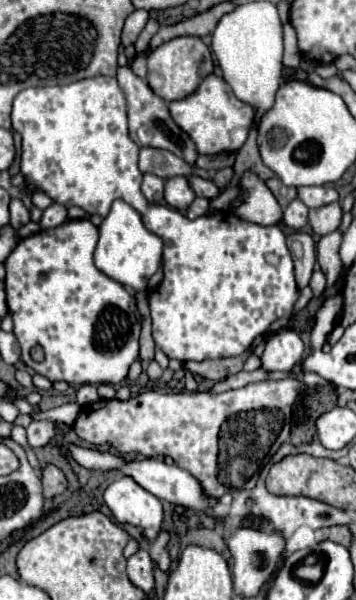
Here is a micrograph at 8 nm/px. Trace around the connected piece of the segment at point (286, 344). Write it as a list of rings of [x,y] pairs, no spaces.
[[[294,330],[274,334],[266,342],[262,354],[262,368],[266,370],[292,370],[304,356],[304,342]]]

